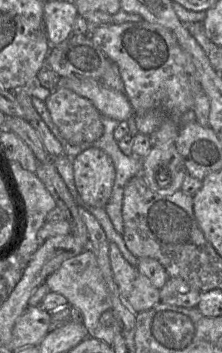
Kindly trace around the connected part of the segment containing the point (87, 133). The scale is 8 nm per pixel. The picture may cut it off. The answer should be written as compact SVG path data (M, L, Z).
M56 87L45 103L60 134L71 145L93 142L103 135L103 115L89 99Z

